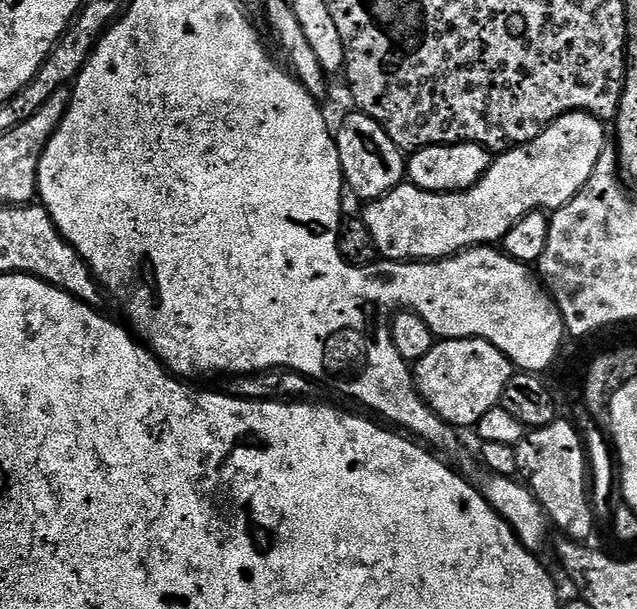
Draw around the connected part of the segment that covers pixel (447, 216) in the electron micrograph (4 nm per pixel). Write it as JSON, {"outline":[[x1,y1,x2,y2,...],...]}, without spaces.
{"outline":[[567,112,529,144,519,144,517,148,499,153,484,177,465,192,424,192,411,182,400,184,381,200,371,201,362,213,377,253,383,259,385,256,388,262,435,262,455,256,466,248,492,246,503,241,504,235,526,214,560,208,568,204,582,186,586,186,586,178,590,178,590,170,594,170,594,162,598,162,606,147,604,128,602,121,589,112]]}

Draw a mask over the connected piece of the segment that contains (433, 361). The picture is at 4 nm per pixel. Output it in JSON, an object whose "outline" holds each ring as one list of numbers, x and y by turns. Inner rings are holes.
{"outline":[[475,338,441,339,426,358,414,364,414,383,421,399,434,415,457,430,471,429,486,410,494,410,503,401,506,382,510,382,513,374,511,360,507,360,490,342]]}

